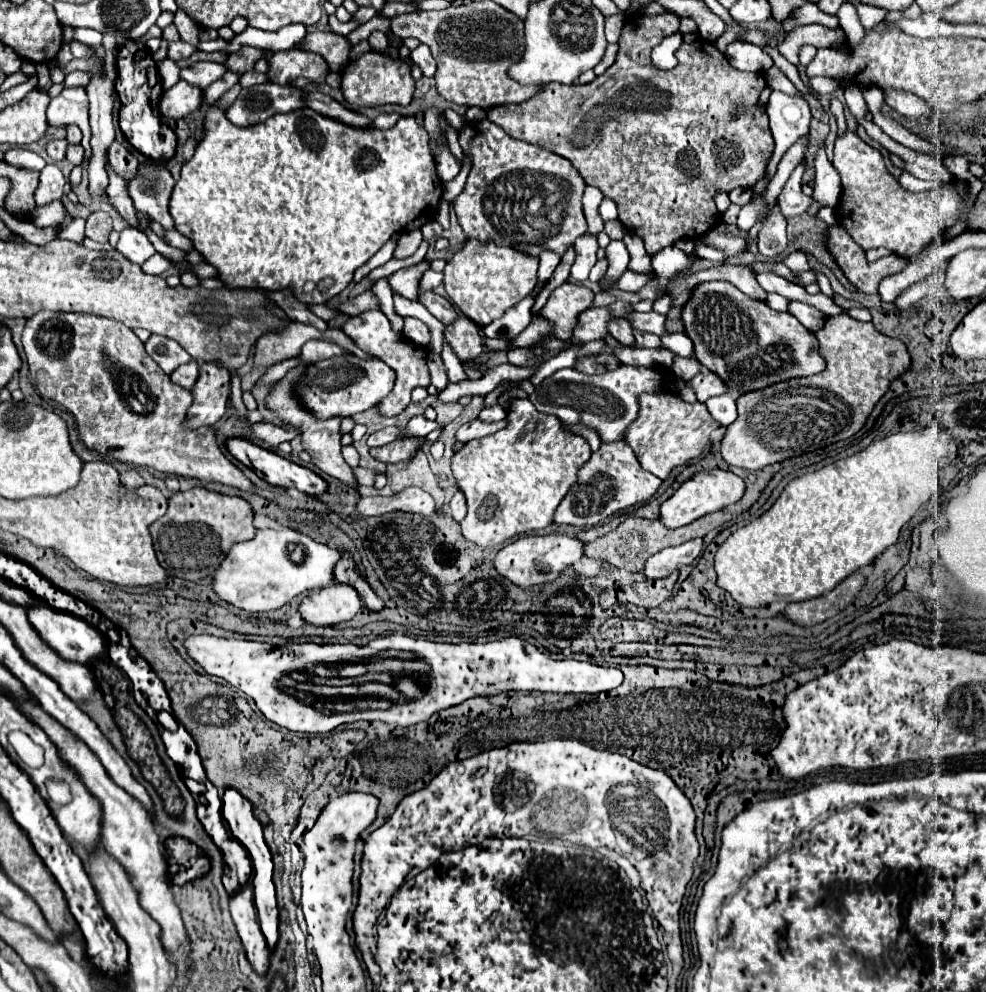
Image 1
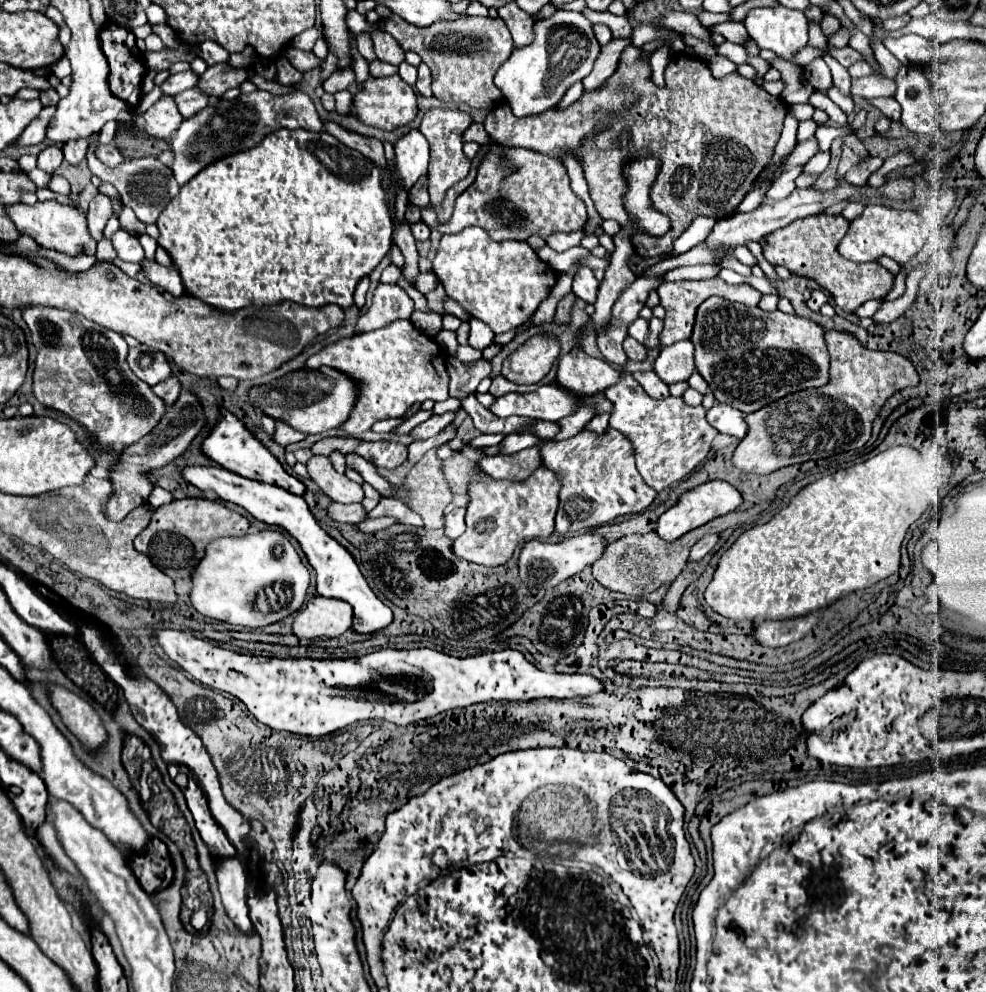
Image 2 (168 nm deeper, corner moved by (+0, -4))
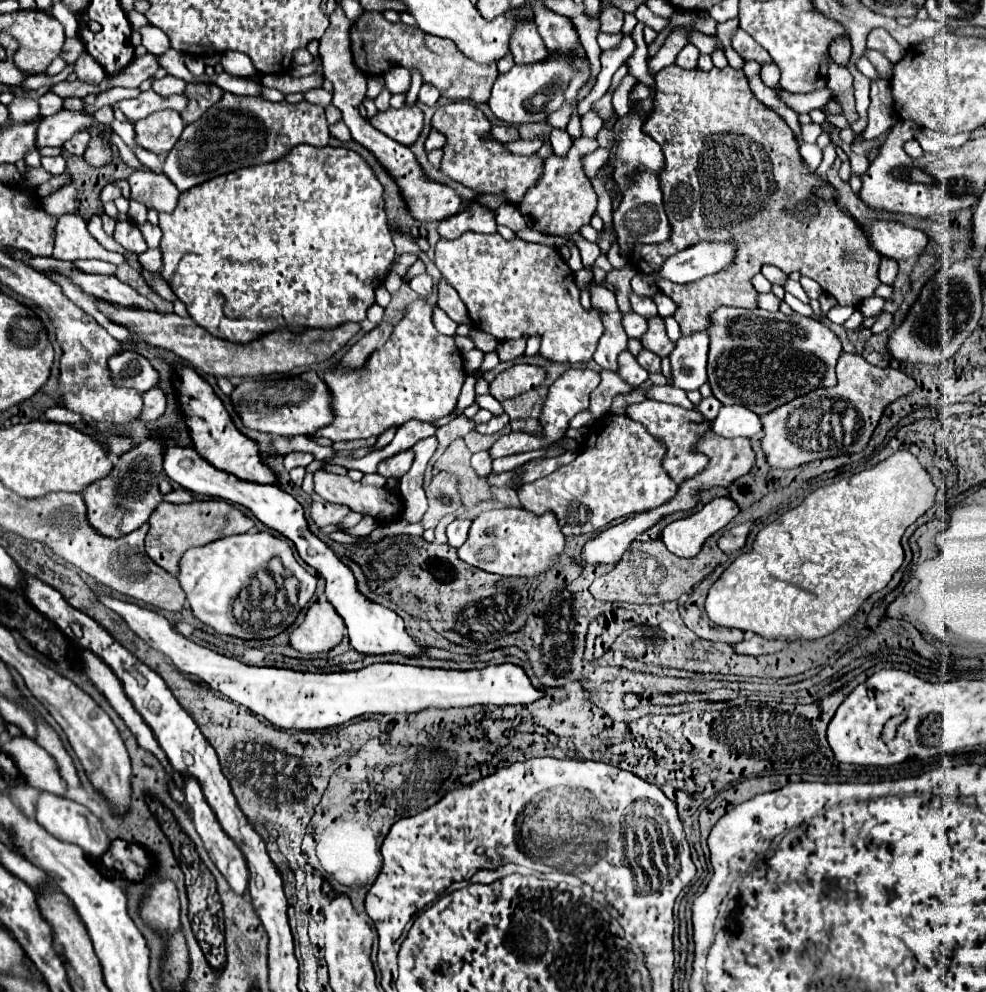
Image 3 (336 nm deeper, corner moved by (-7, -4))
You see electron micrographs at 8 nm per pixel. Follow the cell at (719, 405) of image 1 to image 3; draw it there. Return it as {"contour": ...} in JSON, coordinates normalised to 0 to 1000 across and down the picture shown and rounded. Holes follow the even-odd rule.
{"contour":[[[732,409],[730,417],[722,425],[722,433],[734,442],[761,442],[773,433],[773,427],[769,419],[755,409]]]}

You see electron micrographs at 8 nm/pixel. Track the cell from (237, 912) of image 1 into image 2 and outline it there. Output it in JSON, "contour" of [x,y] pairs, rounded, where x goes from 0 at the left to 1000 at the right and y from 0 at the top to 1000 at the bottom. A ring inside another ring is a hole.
{"contour":[[[242,863],[220,865],[216,867],[216,877],[222,887],[222,899],[226,913],[232,925],[242,933],[246,940],[255,940],[257,931],[253,927],[253,913],[251,913],[251,893],[253,881],[248,871]]]}

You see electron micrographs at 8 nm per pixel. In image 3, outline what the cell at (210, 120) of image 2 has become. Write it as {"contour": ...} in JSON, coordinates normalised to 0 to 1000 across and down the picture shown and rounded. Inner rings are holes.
{"contour":[[[229,93],[223,103],[201,119],[201,123],[187,129],[183,141],[166,163],[166,175],[181,188],[183,194],[189,194],[191,190],[223,175],[282,161],[302,145],[331,147],[333,141],[335,133],[327,107],[310,101],[302,105],[292,105],[290,101],[272,103],[268,99]]]}

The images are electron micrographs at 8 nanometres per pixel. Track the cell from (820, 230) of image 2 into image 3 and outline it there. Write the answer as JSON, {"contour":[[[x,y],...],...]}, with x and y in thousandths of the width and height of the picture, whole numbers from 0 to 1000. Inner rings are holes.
{"contour":[[[682,65],[682,67],[677,67],[675,71],[669,71],[669,73],[663,77],[663,81],[665,81],[663,111],[661,111],[659,117],[655,119],[651,131],[653,131],[655,135],[661,135],[661,139],[671,147],[673,157],[675,157],[675,169],[671,171],[671,177],[669,177],[669,179],[671,179],[671,194],[673,194],[673,212],[675,212],[677,222],[680,222],[680,228],[682,228],[682,238],[680,238],[680,242],[675,242],[675,244],[669,244],[669,246],[653,246],[651,250],[647,250],[647,252],[643,254],[643,258],[639,258],[639,266],[641,266],[645,272],[653,274],[653,276],[663,276],[663,274],[667,274],[669,266],[671,266],[677,258],[682,258],[684,254],[690,254],[690,252],[694,252],[694,250],[706,246],[706,244],[712,244],[712,242],[738,242],[738,240],[751,242],[751,250],[748,250],[748,254],[746,254],[746,262],[744,262],[744,266],[742,266],[738,272],[728,274],[728,276],[722,276],[722,278],[716,278],[716,280],[710,282],[710,286],[700,286],[700,290],[698,290],[698,288],[692,288],[692,286],[669,286],[669,292],[671,292],[677,300],[682,300],[684,306],[686,306],[684,321],[686,321],[686,325],[690,327],[692,339],[700,339],[700,337],[706,337],[706,335],[716,333],[716,329],[718,329],[718,317],[720,317],[726,308],[732,308],[732,306],[734,306],[734,308],[767,310],[767,308],[769,308],[769,294],[765,294],[763,280],[765,280],[765,276],[771,274],[773,266],[785,266],[785,268],[789,268],[793,274],[811,274],[813,278],[819,278],[819,280],[828,282],[828,284],[834,288],[836,294],[844,296],[844,298],[850,302],[852,308],[872,308],[878,300],[884,300],[884,298],[886,298],[888,290],[895,286],[892,280],[890,280],[892,256],[886,254],[886,252],[876,244],[876,236],[874,236],[870,224],[866,224],[866,220],[864,220],[862,216],[856,216],[854,212],[850,212],[848,204],[838,204],[838,202],[830,200],[828,196],[824,196],[824,190],[830,188],[832,181],[830,181],[826,175],[822,175],[822,173],[815,171],[813,161],[811,161],[811,155],[809,155],[809,143],[807,143],[807,139],[805,139],[801,127],[797,125],[797,121],[795,121],[789,113],[785,113],[783,109],[779,109],[775,103],[771,103],[771,101],[765,97],[765,93],[761,91],[761,83],[759,83],[759,79],[757,79],[757,75],[755,75],[753,71],[746,71],[746,69],[736,67],[736,69],[732,69],[732,71],[730,71],[730,69],[722,69],[720,73],[712,73],[712,71],[708,71],[708,69],[704,69],[704,71],[694,71],[694,69]],[[858,252],[862,252],[862,254],[866,256],[866,260],[864,260],[862,264],[854,260],[854,254],[858,254]]]}

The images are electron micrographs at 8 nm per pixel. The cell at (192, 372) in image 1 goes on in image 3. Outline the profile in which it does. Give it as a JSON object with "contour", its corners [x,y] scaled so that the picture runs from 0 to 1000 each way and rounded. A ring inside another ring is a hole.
{"contour":[[[154,391],[148,397],[144,397],[144,401],[146,401],[146,413],[144,413],[144,419],[142,421],[146,425],[160,423],[166,417],[168,409],[170,409],[168,395],[164,391]]]}

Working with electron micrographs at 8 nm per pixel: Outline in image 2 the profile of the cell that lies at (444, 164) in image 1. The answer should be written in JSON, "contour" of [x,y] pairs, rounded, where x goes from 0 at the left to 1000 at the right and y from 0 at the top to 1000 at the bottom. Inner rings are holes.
{"contour":[[[439,107],[437,111],[431,113],[429,123],[427,123],[427,133],[437,145],[437,161],[435,161],[435,198],[437,206],[447,206],[453,190],[463,185],[476,175],[478,161],[470,155],[470,133],[480,125],[478,117],[470,111],[453,109],[453,107]]]}

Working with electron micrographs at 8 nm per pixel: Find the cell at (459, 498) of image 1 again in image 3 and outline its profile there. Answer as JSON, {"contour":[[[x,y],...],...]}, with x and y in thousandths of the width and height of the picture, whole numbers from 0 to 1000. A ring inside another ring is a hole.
{"contour":[[[462,522],[460,526],[454,528],[452,532],[452,540],[454,540],[454,548],[460,550],[460,552],[467,552],[471,546],[473,546],[473,538],[475,538],[475,532],[477,532],[479,524],[469,524],[469,522]]]}

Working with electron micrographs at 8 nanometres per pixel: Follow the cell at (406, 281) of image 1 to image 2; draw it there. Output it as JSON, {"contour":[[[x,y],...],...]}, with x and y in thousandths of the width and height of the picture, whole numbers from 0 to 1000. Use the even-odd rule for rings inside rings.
{"contour":[[[384,286],[378,298],[376,310],[364,321],[360,337],[388,331],[401,323],[415,321],[419,315],[419,304],[403,286]]]}

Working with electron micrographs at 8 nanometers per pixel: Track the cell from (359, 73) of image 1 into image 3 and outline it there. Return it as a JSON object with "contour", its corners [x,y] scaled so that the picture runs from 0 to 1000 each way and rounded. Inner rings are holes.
{"contour":[[[410,105],[410,109],[394,109],[391,113],[383,113],[375,119],[375,125],[402,143],[416,147],[428,133],[428,119],[430,115],[424,107]]]}

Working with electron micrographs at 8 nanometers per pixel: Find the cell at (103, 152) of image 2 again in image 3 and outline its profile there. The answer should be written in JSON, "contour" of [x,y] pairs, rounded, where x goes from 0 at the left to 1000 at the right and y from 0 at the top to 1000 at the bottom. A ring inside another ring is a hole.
{"contour":[[[93,139],[87,153],[85,153],[85,161],[93,167],[108,167],[114,163],[114,151],[110,141],[105,139]]]}

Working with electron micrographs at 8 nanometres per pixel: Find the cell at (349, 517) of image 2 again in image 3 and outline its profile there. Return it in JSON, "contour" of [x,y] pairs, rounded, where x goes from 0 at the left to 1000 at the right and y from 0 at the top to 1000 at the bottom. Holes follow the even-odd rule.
{"contour":[[[318,504],[316,506],[316,524],[329,532],[333,528],[345,528],[349,520],[353,520],[357,514],[353,510],[339,510],[339,508],[333,508],[333,506],[327,506],[327,504]]]}

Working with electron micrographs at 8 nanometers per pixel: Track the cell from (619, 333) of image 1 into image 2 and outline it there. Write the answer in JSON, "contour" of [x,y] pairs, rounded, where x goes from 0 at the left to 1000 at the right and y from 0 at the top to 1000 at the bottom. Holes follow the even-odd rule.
{"contour":[[[636,339],[636,341],[634,341],[634,345],[632,345],[632,349],[634,349],[634,355],[636,355],[638,363],[652,365],[652,363],[656,361],[656,351],[654,351],[650,345],[644,345],[644,341]]]}

